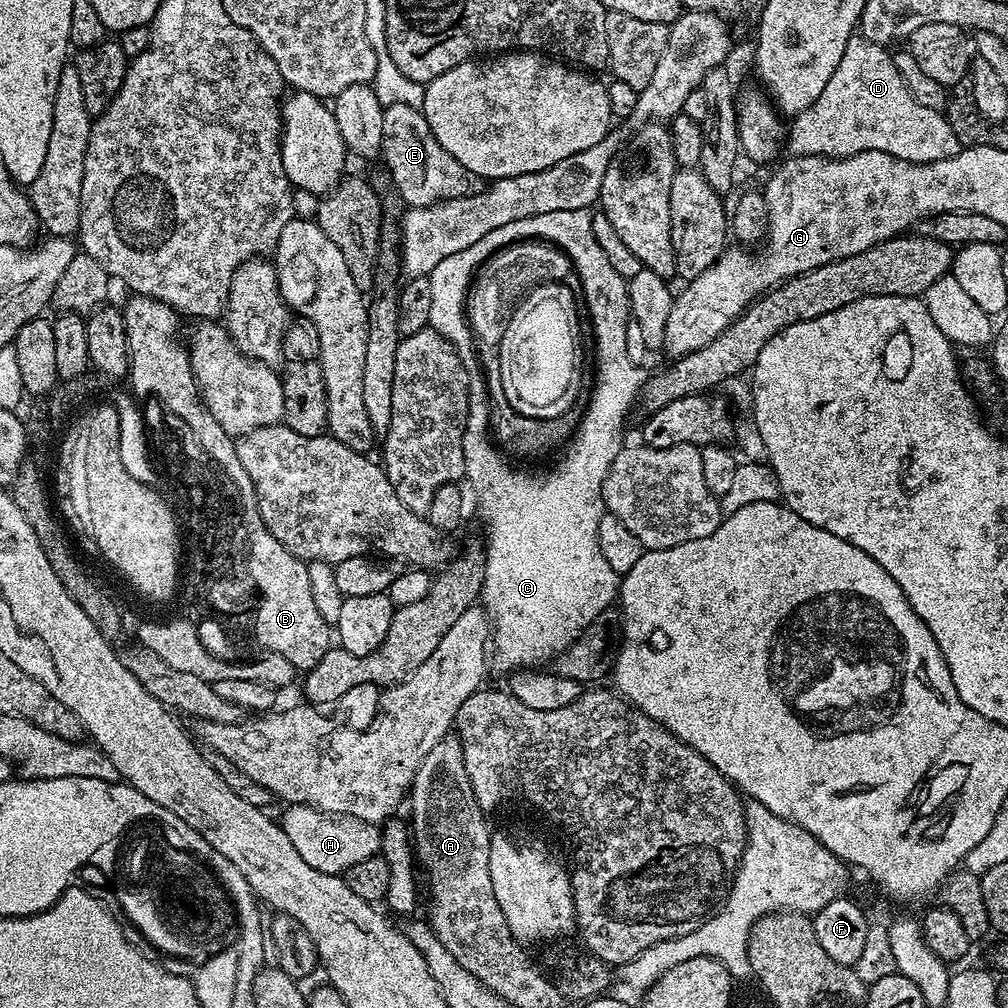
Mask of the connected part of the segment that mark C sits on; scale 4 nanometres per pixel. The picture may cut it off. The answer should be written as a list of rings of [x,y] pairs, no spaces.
[[[589,209],[582,210],[554,210],[554,214],[534,214],[534,218],[518,218],[518,222],[506,222],[506,226],[498,226],[498,230],[490,230],[490,234],[486,234],[486,238],[478,238],[478,242],[474,242],[474,246],[466,246],[466,250],[458,250],[458,254],[450,254],[446,258],[442,258],[442,262],[438,262],[438,266],[434,266],[434,270],[428,273],[427,278],[430,282],[430,291],[434,303],[430,306],[430,322],[428,327],[434,329],[438,334],[442,334],[442,338],[446,338],[450,342],[452,349],[460,355],[461,360],[468,362],[474,356],[474,337],[472,330],[468,326],[468,318],[466,315],[466,301],[468,299],[468,286],[472,282],[473,275],[477,268],[484,263],[488,257],[493,256],[499,248],[505,248],[508,244],[515,244],[517,240],[537,239],[541,242],[547,242],[560,251],[568,255],[568,260],[572,263],[572,267],[576,270],[576,277],[580,280],[580,291],[584,298],[584,306],[586,309],[587,319],[592,319],[592,336],[596,339],[596,385],[591,385],[590,395],[588,398],[588,406],[584,409],[584,417],[580,420],[580,425],[576,427],[576,431],[572,433],[571,440],[568,441],[563,449],[564,457],[557,462],[553,468],[548,468],[545,472],[523,472],[520,468],[512,468],[512,464],[508,460],[504,460],[505,453],[495,448],[491,444],[490,425],[488,422],[488,394],[487,391],[473,391],[468,402],[468,419],[464,426],[464,437],[462,438],[462,450],[464,451],[464,475],[465,481],[472,483],[472,492],[476,495],[476,508],[480,511],[480,520],[488,527],[488,548],[483,549],[484,553],[484,592],[500,592],[500,596],[485,595],[482,600],[482,607],[488,614],[490,621],[490,664],[497,668],[500,672],[511,674],[517,670],[523,669],[525,666],[540,666],[543,660],[548,662],[555,661],[559,652],[565,652],[578,638],[578,634],[582,634],[586,630],[586,626],[590,622],[594,622],[603,611],[611,609],[614,601],[618,596],[621,577],[614,570],[610,570],[610,565],[606,563],[606,558],[602,558],[602,550],[598,546],[598,522],[606,514],[604,507],[604,495],[602,494],[602,486],[606,482],[606,474],[610,470],[610,466],[614,462],[614,458],[619,454],[624,440],[624,419],[628,416],[628,411],[632,408],[632,403],[637,403],[638,397],[641,395],[642,389],[646,383],[646,376],[643,376],[641,369],[630,362],[629,355],[626,354],[626,328],[630,321],[630,309],[628,307],[628,281],[622,278],[622,274],[618,274],[618,270],[614,270],[614,266],[610,266],[610,258],[606,258],[606,254],[602,250],[602,246],[598,246],[598,238],[594,238],[594,226],[592,225],[592,212]]]

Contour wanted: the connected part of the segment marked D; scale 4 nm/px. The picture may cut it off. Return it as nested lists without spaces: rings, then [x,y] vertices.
[[[853,34],[850,42],[846,42],[846,50],[842,50],[842,62],[838,62],[838,70],[834,70],[830,82],[826,82],[826,90],[822,90],[816,101],[791,121],[786,132],[787,151],[789,148],[792,156],[839,158],[866,150],[880,150],[894,158],[908,160],[911,164],[929,164],[958,154],[962,146],[947,115],[930,110],[930,106],[922,106],[922,102],[910,94],[892,58],[893,53],[885,45],[875,44],[864,36]]]

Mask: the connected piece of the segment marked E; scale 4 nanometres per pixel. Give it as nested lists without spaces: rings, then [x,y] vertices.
[[[387,105],[382,114],[382,146],[384,164],[392,174],[395,191],[407,207],[425,208],[440,201],[467,196],[475,187],[475,179],[458,158],[446,154],[438,146],[438,138],[430,130],[423,111],[414,106]]]

